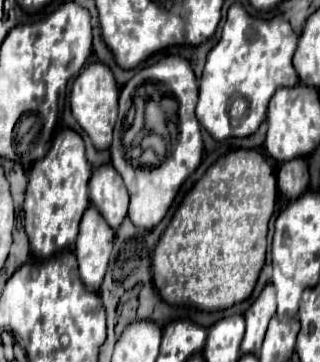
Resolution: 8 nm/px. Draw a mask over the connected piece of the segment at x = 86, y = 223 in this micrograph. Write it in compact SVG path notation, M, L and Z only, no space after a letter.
M92 205L86 209L76 239L80 277L90 291L98 291L112 253L114 231Z

